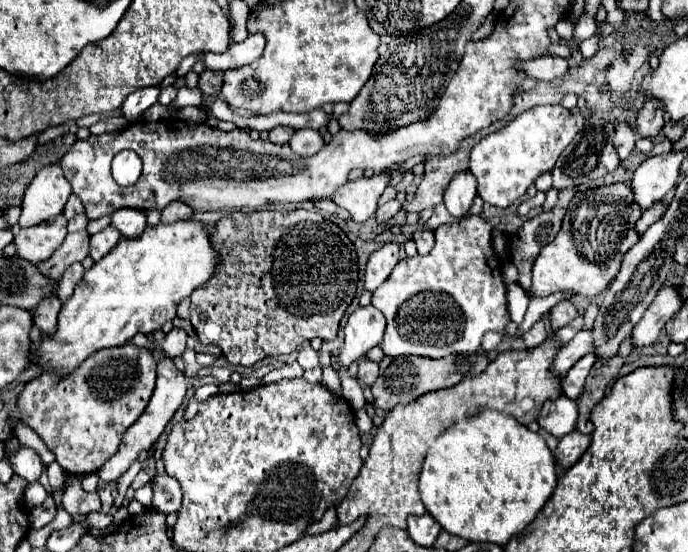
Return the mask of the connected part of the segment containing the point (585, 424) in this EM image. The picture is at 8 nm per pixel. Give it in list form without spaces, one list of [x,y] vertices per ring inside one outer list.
[[[629,338],[625,340],[625,344],[621,344],[619,348],[619,354],[609,360],[609,364],[595,364],[585,380],[585,386],[583,386],[583,396],[579,396],[575,402],[579,406],[579,418],[577,418],[577,426],[575,430],[577,432],[585,432],[585,434],[591,434],[593,432],[593,424],[589,420],[591,416],[591,410],[605,398],[607,394],[607,386],[611,386],[617,378],[617,372],[619,368],[623,366],[625,358],[631,354],[631,344],[629,344]]]

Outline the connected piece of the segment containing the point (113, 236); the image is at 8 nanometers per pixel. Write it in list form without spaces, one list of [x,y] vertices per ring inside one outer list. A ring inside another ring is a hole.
[[[107,226],[105,230],[97,232],[91,236],[91,244],[89,244],[89,256],[97,262],[101,260],[107,252],[113,250],[113,246],[121,240],[121,234],[117,230],[113,230],[113,226]]]

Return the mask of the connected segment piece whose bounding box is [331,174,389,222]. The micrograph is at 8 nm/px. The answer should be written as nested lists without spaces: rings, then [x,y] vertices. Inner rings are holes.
[[[379,174],[373,178],[359,178],[337,188],[331,200],[337,206],[345,208],[355,222],[365,222],[367,218],[373,216],[377,208],[377,200],[387,188],[387,184],[389,184],[387,174]]]

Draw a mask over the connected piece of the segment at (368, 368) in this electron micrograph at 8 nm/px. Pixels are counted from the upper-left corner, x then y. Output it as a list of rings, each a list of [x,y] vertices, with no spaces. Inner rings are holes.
[[[361,358],[361,360],[359,360],[359,372],[357,372],[357,378],[359,378],[363,384],[371,386],[371,384],[377,380],[377,376],[379,376],[379,364]]]

